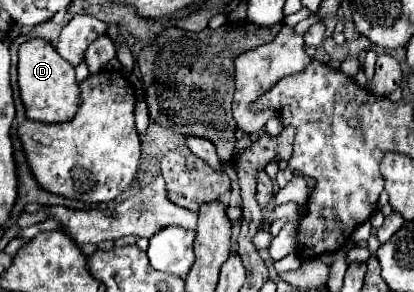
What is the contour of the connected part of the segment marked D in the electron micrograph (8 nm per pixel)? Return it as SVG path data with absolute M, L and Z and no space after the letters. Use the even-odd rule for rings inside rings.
M28 39L18 51L18 85L26 105L26 117L44 123L62 123L76 115L80 107L80 87L76 81L74 67L56 53L54 45L46 39Z

